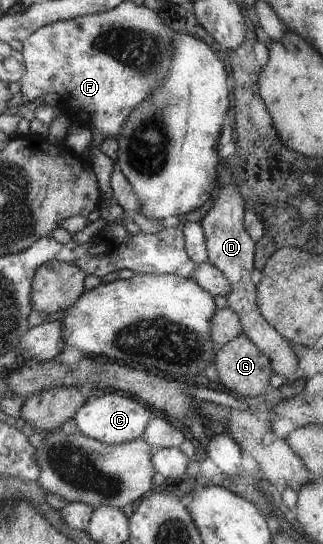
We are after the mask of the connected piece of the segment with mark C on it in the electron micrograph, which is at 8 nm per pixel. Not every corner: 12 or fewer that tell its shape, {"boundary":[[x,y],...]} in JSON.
{"boundary":[[93,394],[77,430],[108,444],[145,438],[156,416],[126,394]]}

